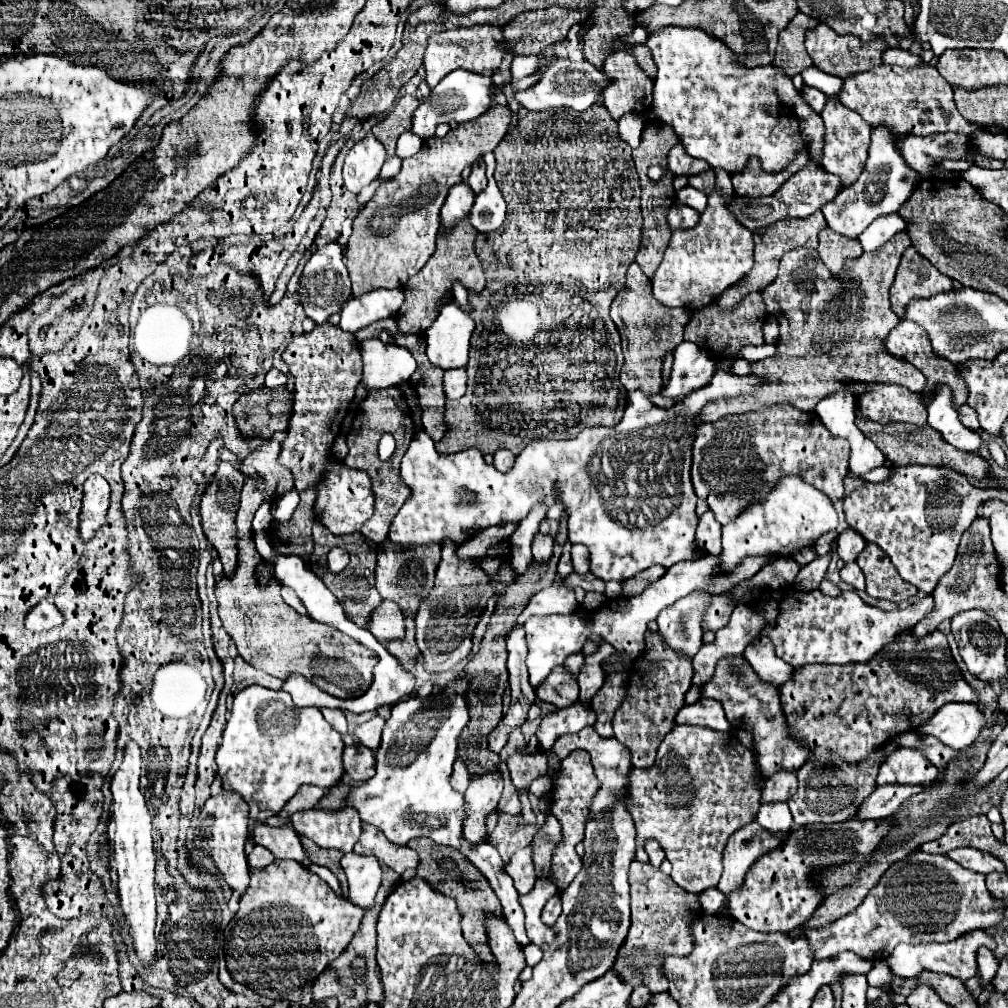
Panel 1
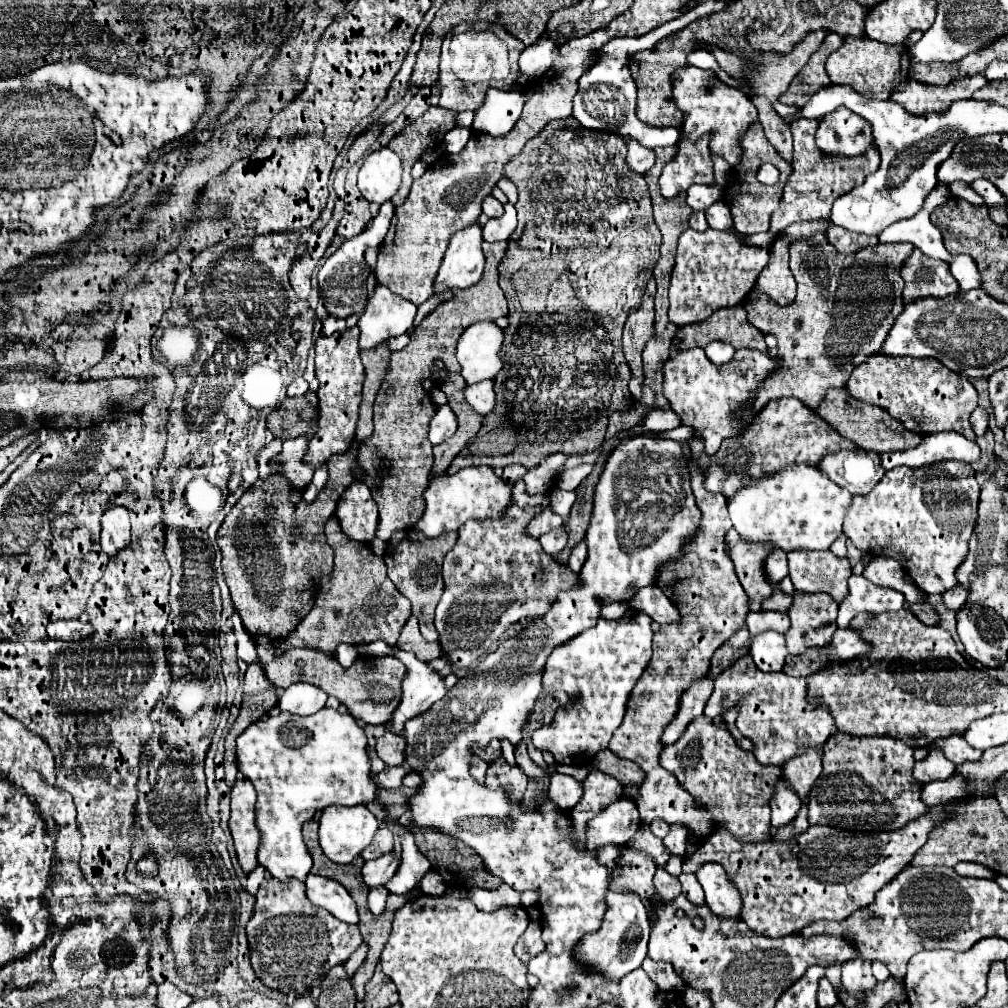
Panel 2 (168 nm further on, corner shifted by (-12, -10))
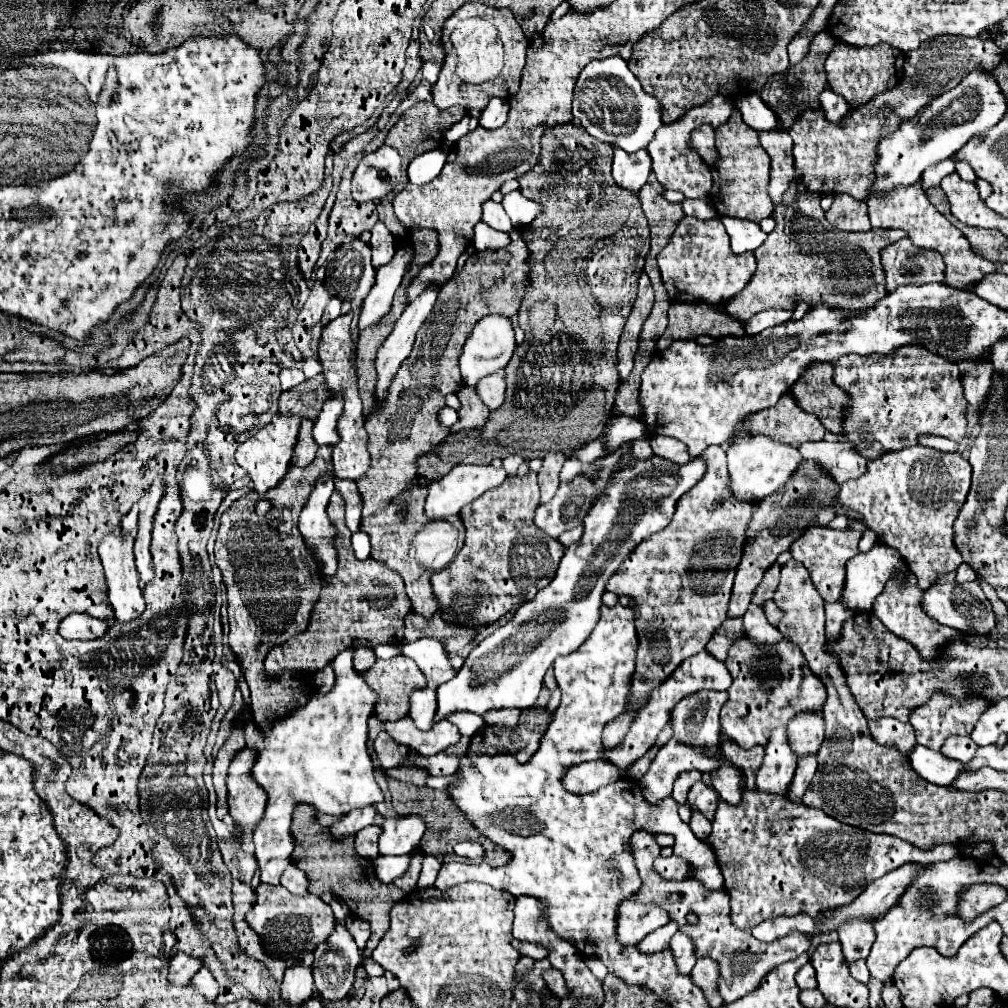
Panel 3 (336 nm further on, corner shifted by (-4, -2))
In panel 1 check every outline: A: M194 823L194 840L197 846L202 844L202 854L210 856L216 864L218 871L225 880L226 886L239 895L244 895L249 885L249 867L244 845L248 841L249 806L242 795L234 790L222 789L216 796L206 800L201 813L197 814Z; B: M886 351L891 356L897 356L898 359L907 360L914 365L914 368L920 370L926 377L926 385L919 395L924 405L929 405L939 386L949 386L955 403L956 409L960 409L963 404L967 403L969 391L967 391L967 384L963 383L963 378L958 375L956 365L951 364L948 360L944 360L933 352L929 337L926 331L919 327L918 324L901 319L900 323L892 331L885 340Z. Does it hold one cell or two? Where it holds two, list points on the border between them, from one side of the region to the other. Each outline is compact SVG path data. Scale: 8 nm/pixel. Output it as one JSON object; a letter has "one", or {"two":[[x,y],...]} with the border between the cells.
{"A":"one","B":"one"}

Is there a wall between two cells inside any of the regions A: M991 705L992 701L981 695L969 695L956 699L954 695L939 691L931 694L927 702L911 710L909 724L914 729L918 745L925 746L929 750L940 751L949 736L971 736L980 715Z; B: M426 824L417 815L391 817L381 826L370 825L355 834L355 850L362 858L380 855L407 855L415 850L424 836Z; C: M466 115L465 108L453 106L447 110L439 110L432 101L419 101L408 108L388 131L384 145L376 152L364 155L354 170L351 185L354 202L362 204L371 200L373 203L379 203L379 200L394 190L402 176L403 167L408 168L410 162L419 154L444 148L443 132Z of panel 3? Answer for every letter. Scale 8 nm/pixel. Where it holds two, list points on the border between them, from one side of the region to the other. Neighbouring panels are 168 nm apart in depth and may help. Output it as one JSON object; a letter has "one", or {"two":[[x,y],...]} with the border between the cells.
{"A":"one","B":{"two":[[380,826],[381,831],[377,837],[379,853]]},"C":{"two":[[385,144],[391,145],[398,152],[403,166]]}}

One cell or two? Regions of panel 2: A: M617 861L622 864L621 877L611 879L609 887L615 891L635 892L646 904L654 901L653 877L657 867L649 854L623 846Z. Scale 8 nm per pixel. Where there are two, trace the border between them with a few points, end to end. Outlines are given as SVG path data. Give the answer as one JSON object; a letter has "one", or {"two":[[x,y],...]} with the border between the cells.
{"A":"one"}

